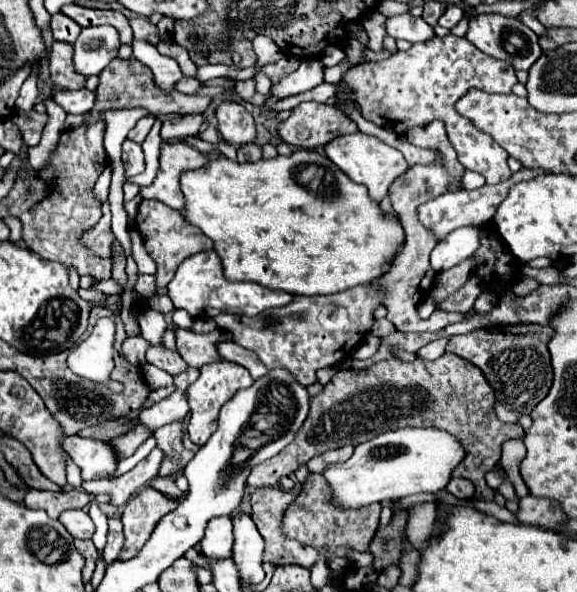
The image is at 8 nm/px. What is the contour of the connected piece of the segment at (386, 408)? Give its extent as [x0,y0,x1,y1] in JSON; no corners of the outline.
[247,354,523,500]

